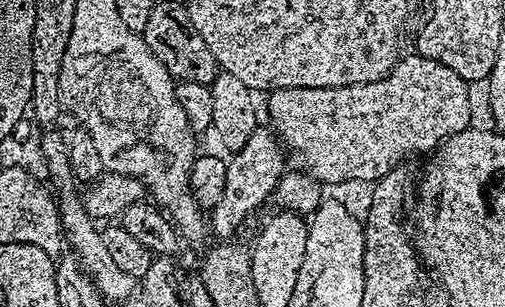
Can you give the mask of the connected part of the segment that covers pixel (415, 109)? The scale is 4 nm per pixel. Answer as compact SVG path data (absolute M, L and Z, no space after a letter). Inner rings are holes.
M413 55L407 59L399 60L394 70L386 76L383 81L373 81L367 85L345 85L344 87L336 87L335 89L275 89L269 94L270 97L270 115L274 119L272 128L278 134L283 146L287 150L295 149L302 156L305 168L311 177L323 186L342 185L345 181L370 181L376 183L384 175L395 172L397 161L405 159L409 153L414 153L417 149L427 149L432 151L438 147L446 138L460 130L467 128L471 124L470 121L470 89L468 82L456 75L456 71L452 71L448 67L441 65L439 61L433 61L421 55Z

